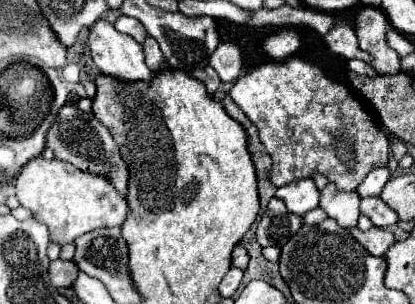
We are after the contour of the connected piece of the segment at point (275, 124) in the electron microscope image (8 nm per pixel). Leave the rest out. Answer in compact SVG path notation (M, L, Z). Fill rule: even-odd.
M299 57L267 61L239 77L229 95L257 125L259 137L273 159L271 181L275 187L321 173L339 189L357 189L371 167L387 163L389 141L385 133L375 125L371 115L363 111L361 103L345 85L331 81L313 63ZM335 133L341 133L355 147L353 173L339 167L339 159L335 159L331 149L331 137Z

